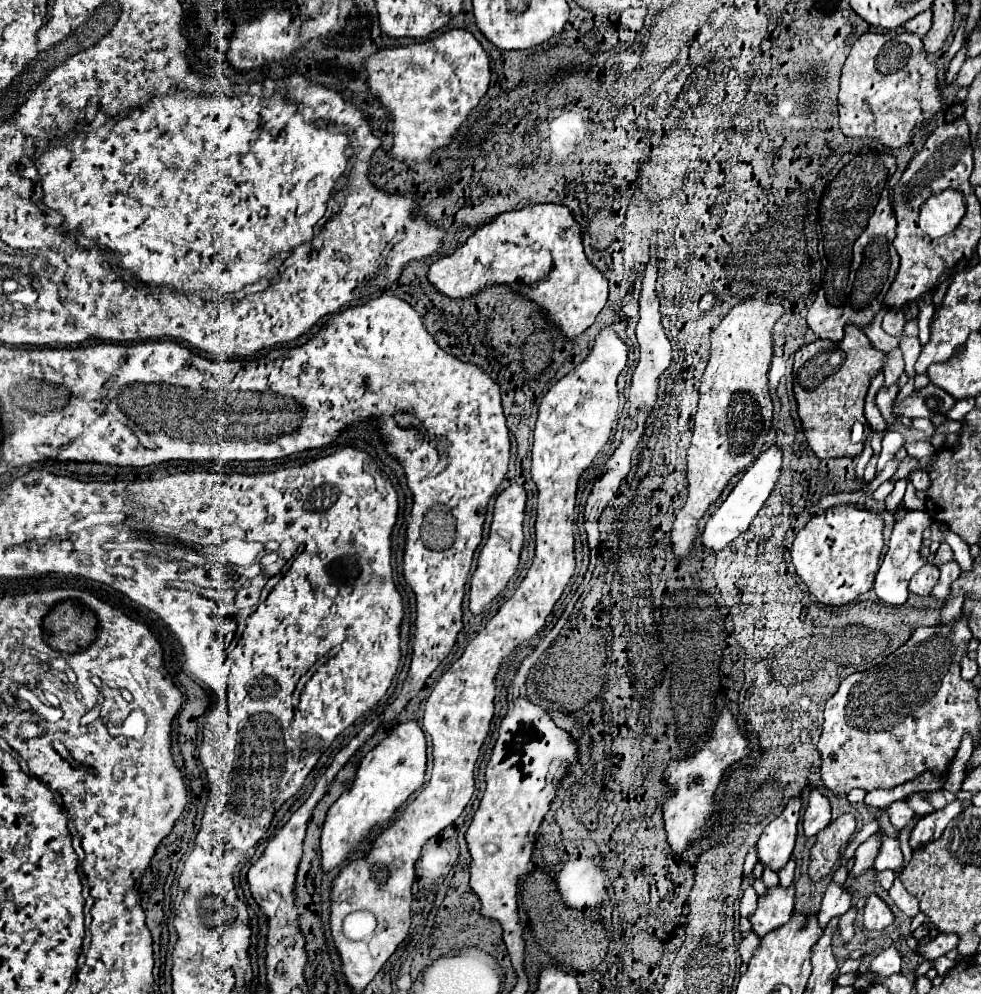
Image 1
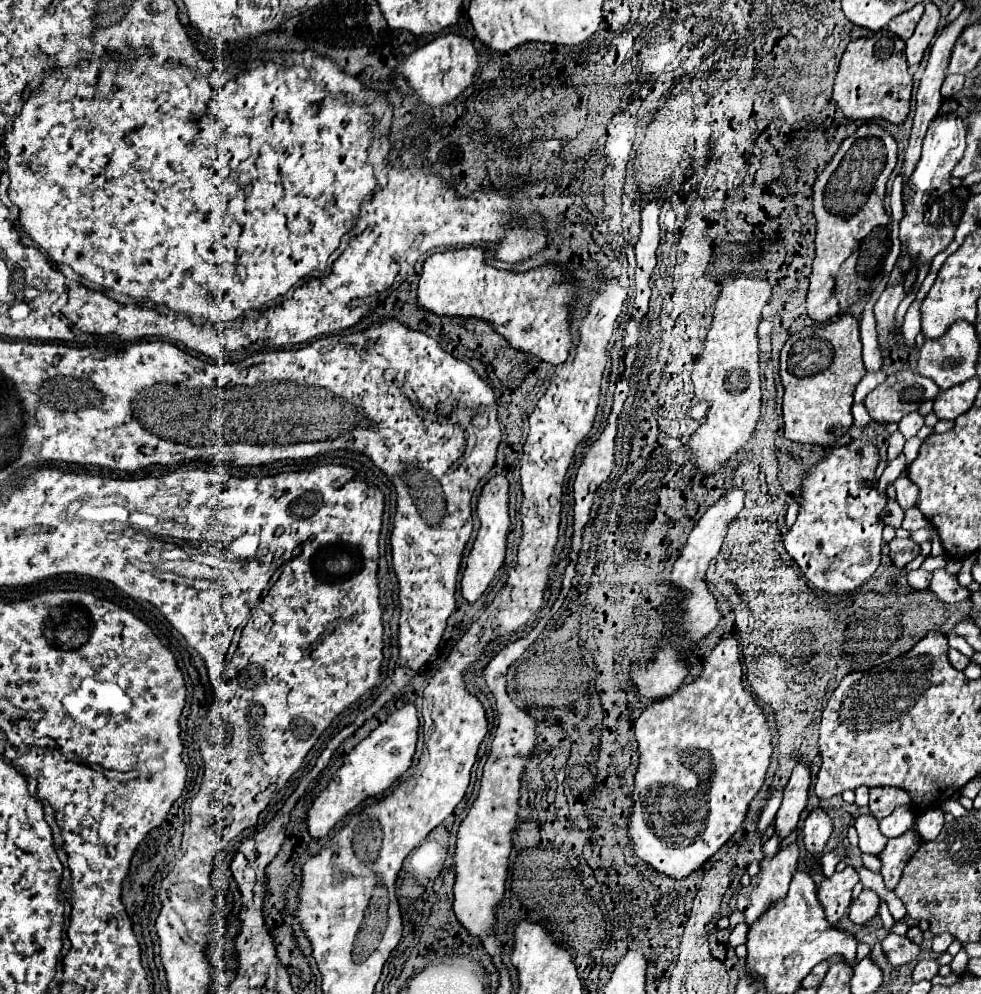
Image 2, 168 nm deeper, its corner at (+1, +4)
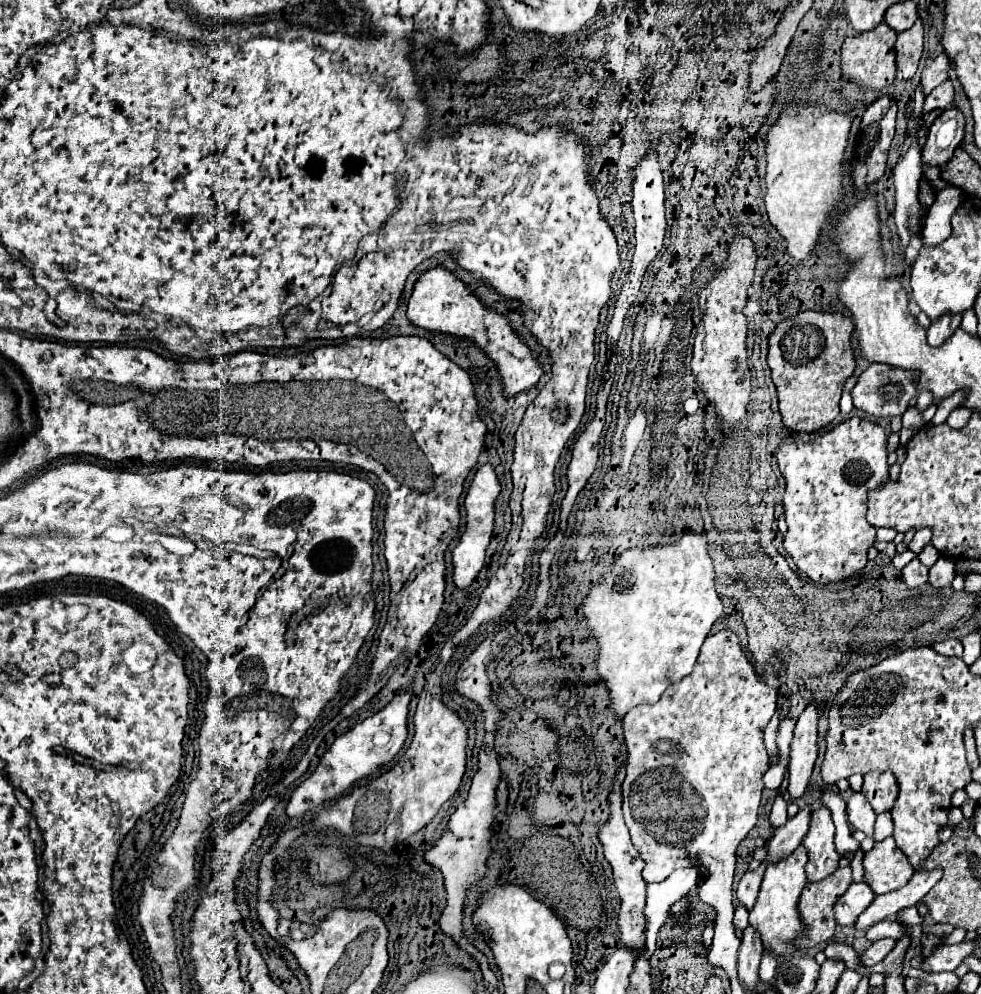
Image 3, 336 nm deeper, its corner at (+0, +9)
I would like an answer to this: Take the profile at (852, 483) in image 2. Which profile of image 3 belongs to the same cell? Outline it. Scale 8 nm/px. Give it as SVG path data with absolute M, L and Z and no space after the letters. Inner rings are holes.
M860 416L810 442L792 436L780 442L776 460L786 480L782 506L788 522L784 548L812 582L840 582L866 566L866 554L876 540L876 528L866 522L866 502L868 492L888 478L886 444L884 428Z

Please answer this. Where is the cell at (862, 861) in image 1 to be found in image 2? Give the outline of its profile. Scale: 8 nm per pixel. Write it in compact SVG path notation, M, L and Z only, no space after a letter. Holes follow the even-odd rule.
M847 865L843 871L835 873L831 879L825 879L819 887L819 903L825 907L829 923L837 923L851 905L851 889L859 883L859 873L853 865Z

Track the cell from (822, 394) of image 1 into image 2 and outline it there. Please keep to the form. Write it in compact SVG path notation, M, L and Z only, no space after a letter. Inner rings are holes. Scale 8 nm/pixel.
M845 313L831 323L805 327L789 337L781 349L781 381L783 381L783 423L785 437L797 443L831 447L853 425L853 393L865 375L861 357L859 321Z

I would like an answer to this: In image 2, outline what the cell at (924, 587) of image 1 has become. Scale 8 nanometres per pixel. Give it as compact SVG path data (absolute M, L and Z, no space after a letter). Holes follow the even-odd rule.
M915 569L915 571L909 571L907 573L907 581L913 589L917 591L923 591L929 587L929 579L931 579L931 573L929 571L923 571L923 569Z

